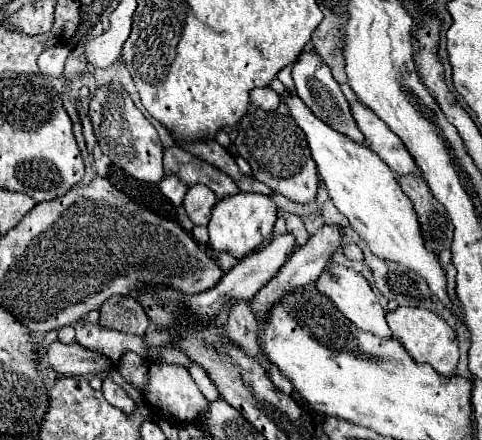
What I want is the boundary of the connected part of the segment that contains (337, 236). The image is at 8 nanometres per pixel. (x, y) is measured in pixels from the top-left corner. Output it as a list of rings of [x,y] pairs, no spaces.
[[[327,224],[327,226],[319,228],[313,236],[309,236],[309,240],[307,240],[305,246],[299,246],[299,248],[291,254],[291,258],[289,258],[289,260],[285,262],[285,266],[277,272],[277,276],[271,278],[271,280],[257,292],[257,296],[253,298],[253,312],[255,312],[257,320],[259,320],[259,324],[261,324],[263,318],[267,316],[269,306],[273,306],[273,302],[277,302],[279,298],[283,298],[283,296],[285,296],[287,292],[291,292],[293,288],[301,288],[301,286],[313,284],[315,278],[319,278],[319,274],[327,268],[327,262],[333,260],[333,254],[335,254],[339,248],[345,246],[343,236],[345,236],[345,232],[343,232],[341,226],[337,226],[337,224]]]

